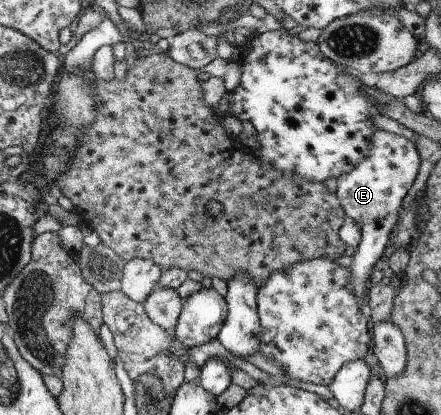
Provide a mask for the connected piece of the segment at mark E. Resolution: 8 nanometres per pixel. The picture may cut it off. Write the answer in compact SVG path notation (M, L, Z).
M377 130L372 137L374 146L370 154L361 163L337 179L336 195L347 218L355 221L362 232L362 239L358 250L354 254L353 263L348 266L352 272L352 287L358 296L360 307L363 304L365 286L369 282L369 275L373 266L385 252L389 238L400 219L401 202L407 196L407 190L413 184L419 170L419 151L415 143L407 137L395 133Z

